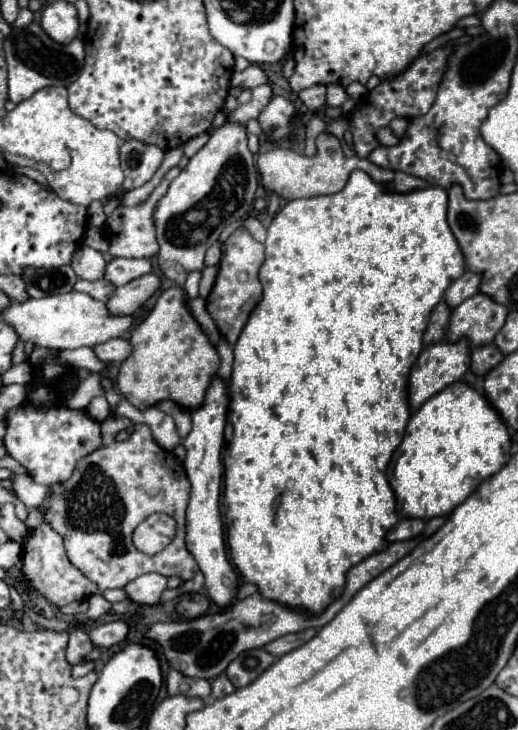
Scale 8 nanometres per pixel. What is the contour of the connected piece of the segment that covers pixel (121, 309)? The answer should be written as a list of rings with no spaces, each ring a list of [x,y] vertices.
[[[155,273],[145,277],[137,277],[127,285],[115,289],[113,297],[107,301],[111,315],[133,315],[157,289],[161,287],[161,279]]]

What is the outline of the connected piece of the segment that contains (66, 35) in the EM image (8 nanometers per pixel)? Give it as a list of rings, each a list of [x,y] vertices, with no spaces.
[[[67,1],[49,3],[43,9],[41,27],[57,43],[69,43],[69,41],[73,41],[75,35],[77,35],[77,27],[79,27],[75,5],[67,3]]]

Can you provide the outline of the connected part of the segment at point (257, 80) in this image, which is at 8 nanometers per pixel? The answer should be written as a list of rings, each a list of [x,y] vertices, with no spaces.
[[[249,65],[245,71],[241,73],[233,73],[233,79],[231,79],[231,85],[239,85],[239,87],[247,87],[247,89],[253,89],[257,85],[263,85],[267,83],[269,77],[267,73],[263,71],[263,67],[259,65]]]

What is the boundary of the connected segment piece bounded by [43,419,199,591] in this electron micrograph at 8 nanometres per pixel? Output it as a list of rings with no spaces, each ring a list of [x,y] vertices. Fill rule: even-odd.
[[[105,419],[101,421],[101,435],[103,445],[91,453],[89,457],[81,459],[71,475],[69,481],[53,485],[51,495],[43,501],[45,509],[45,521],[65,539],[65,549],[71,559],[71,563],[101,591],[113,589],[113,587],[125,587],[129,581],[137,579],[145,573],[161,573],[161,575],[179,575],[183,581],[191,579],[199,567],[195,557],[187,551],[185,545],[185,509],[189,503],[189,479],[181,461],[175,459],[175,455],[167,449],[161,449],[147,425],[131,425],[129,419]],[[131,429],[129,437],[125,441],[115,441],[117,433]],[[149,513],[167,513],[177,521],[177,535],[171,541],[169,547],[165,547],[157,555],[145,555],[133,547],[131,535],[135,527],[141,523],[141,519],[149,517]]]

